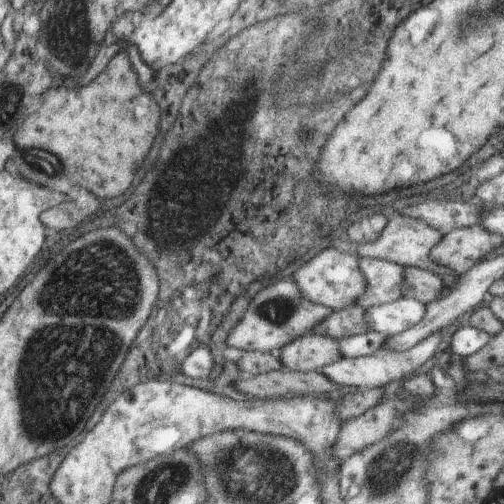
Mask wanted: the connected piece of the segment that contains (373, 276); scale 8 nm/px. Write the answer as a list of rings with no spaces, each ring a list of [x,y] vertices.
[[[361,257],[359,267],[367,286],[357,300],[366,310],[373,306],[394,302],[405,290],[405,267],[384,259]]]

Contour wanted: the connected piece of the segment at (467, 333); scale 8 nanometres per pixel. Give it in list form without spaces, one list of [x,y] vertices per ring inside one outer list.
[[[463,321],[447,335],[447,339],[453,352],[464,358],[490,343],[492,336]]]

